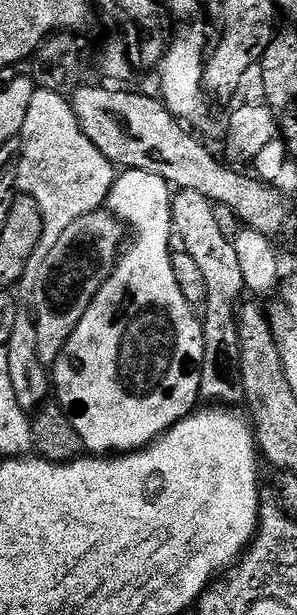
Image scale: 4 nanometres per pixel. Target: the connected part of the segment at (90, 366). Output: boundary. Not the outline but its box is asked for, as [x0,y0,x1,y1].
[53,169,205,456]

